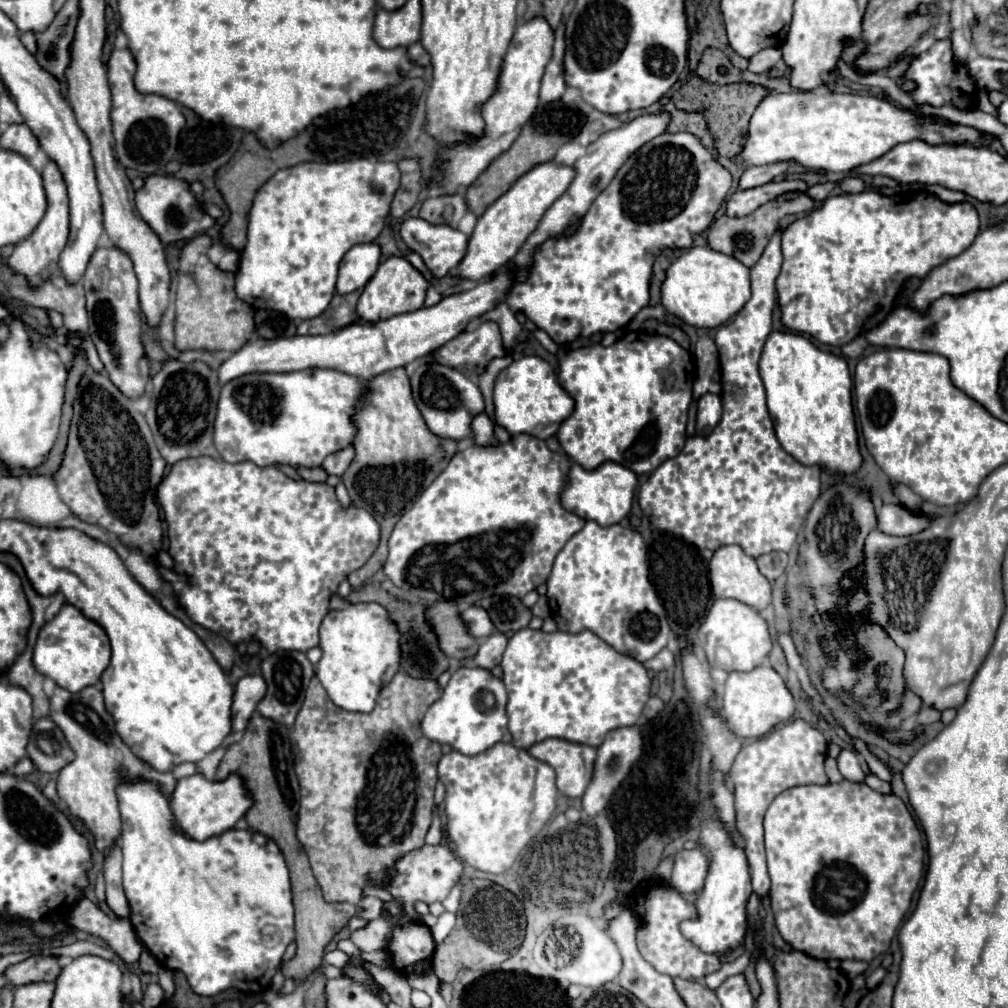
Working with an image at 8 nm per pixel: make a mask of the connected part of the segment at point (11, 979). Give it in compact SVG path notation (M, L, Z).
M32 956L20 964L10 966L4 972L6 986L22 986L32 982L54 982L60 974L60 966L54 956Z

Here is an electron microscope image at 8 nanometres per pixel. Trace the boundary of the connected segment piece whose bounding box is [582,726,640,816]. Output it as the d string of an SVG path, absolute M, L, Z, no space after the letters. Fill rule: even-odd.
M632 726L632 728L618 728L616 732L610 732L608 740L604 740L604 744L598 748L596 780L592 780L588 792L582 796L582 808L588 816L596 816L606 808L608 800L612 798L612 792L620 786L620 782L630 772L632 764L636 764L636 760L640 760L640 728Z

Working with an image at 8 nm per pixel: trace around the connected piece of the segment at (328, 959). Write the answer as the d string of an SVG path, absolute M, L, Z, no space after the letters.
M336 949L334 951L325 952L323 956L323 963L341 968L349 959L349 956Z

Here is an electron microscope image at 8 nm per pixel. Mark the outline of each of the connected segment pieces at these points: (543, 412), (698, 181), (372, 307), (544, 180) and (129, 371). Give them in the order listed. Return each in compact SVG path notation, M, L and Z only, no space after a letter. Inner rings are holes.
M522 356L504 368L494 382L494 420L512 436L528 434L550 438L572 412L572 398L556 384L556 374L550 364L538 356Z
M664 132L656 136L626 160L610 186L592 202L574 236L546 240L540 246L528 280L512 286L506 298L508 308L512 308L512 312L524 312L558 344L572 342L576 336L614 332L620 326L626 326L638 310L648 306L648 288L656 256L662 248L690 248L694 234L700 234L712 224L714 212L724 202L730 186L730 172L712 158L696 136L688 132Z
M392 256L378 266L374 278L366 284L366 288L358 300L358 314L366 322L376 322L376 320L392 318L396 314L414 312L414 310L422 308L428 286L430 286L430 282L426 282L426 278L406 258Z
M544 162L526 172L506 194L502 194L486 212L478 218L474 232L470 234L466 256L456 266L458 278L464 280L482 280L484 276L494 274L502 266L506 266L526 238L536 230L542 214L564 194L564 188L572 182L572 168L560 166L556 162Z
M116 246L98 248L84 274L84 292L86 292L86 310L90 320L90 332L94 346L104 362L104 368L116 388L128 398L138 398L144 394L150 380L150 360L144 352L142 342L142 320L138 304L138 278L132 270L132 260L126 252Z

